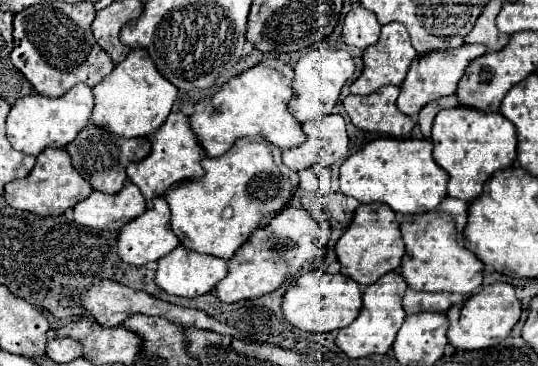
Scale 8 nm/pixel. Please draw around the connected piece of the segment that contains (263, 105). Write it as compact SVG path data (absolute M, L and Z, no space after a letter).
M265 59L253 69L229 79L213 97L199 101L191 115L191 127L205 149L205 155L219 157L241 137L263 137L279 149L301 145L307 137L301 131L299 121L287 111L287 103L293 95L291 81L291 65L279 59Z

